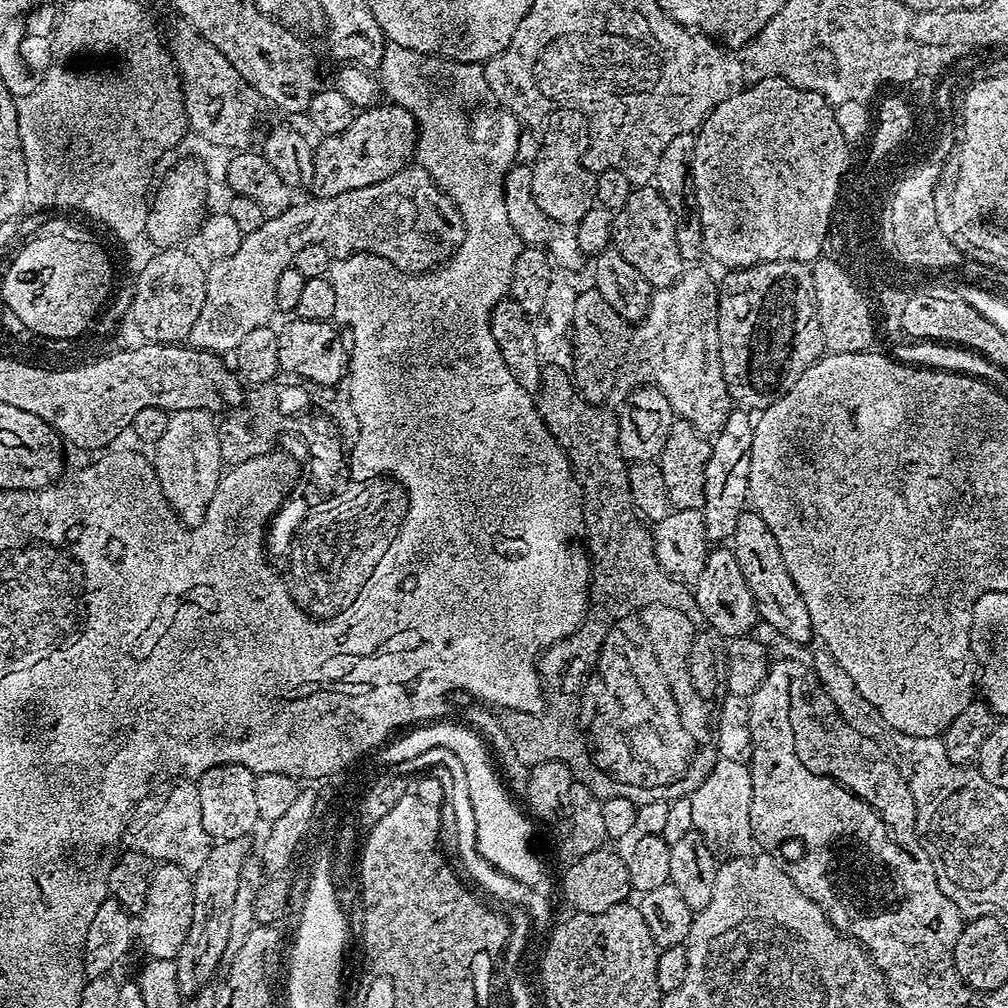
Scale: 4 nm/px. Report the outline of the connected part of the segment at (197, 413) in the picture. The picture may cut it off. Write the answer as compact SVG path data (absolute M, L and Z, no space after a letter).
M178 410L169 415L166 430L154 446L154 463L162 494L176 517L188 528L197 528L206 518L225 467L218 450L217 417L202 410Z

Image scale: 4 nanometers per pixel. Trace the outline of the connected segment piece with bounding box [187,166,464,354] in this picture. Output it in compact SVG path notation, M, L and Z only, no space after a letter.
M419 166L403 168L382 182L374 182L374 186L358 186L358 190L346 190L346 194L308 198L305 204L293 203L282 214L265 218L258 230L247 233L242 246L238 246L230 258L214 260L207 265L206 302L202 302L202 311L190 329L187 343L201 352L232 354L238 342L243 342L250 335L250 330L269 327L273 323L272 315L278 312L278 274L292 267L294 254L298 254L302 246L325 244L336 258L350 256L354 252L368 252L371 256L381 256L391 264L397 264L403 272L426 272L443 264L463 237L464 220L456 203L437 186L436 179Z

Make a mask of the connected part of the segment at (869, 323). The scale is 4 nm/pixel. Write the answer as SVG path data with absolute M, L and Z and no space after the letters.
M817 257L811 265L815 300L818 302L819 325L822 326L825 349L829 353L869 351L875 344L876 326L867 298L856 284L857 279L839 259Z

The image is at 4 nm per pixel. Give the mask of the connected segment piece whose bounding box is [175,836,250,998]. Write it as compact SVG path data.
M248 836L222 840L213 843L202 870L194 873L192 897L194 898L194 918L190 918L190 934L182 950L178 950L175 962L178 970L178 986L185 997L203 993L211 982L212 975L225 963L226 942L229 941L230 918L233 917L234 894L237 893L238 878L242 864L250 857Z

